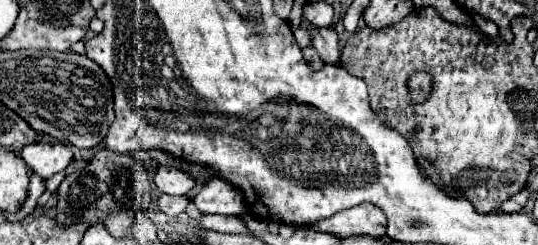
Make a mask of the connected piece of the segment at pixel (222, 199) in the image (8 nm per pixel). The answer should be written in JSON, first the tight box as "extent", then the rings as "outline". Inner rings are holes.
{"extent":[193,177,245,217],"outline":[[[213,177],[211,181],[207,181],[193,201],[201,213],[209,215],[237,217],[245,213],[243,195],[235,189],[235,185],[227,185],[227,181],[223,181],[221,177]]]}

